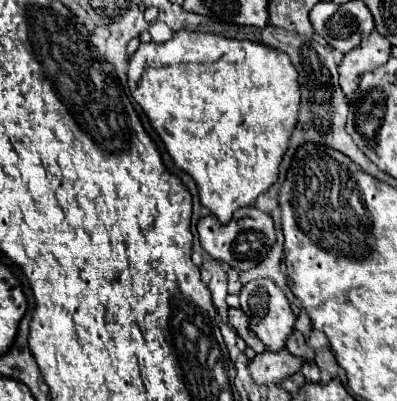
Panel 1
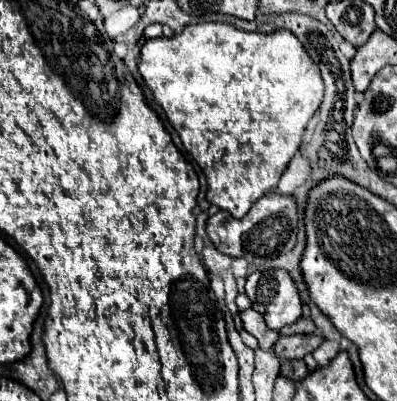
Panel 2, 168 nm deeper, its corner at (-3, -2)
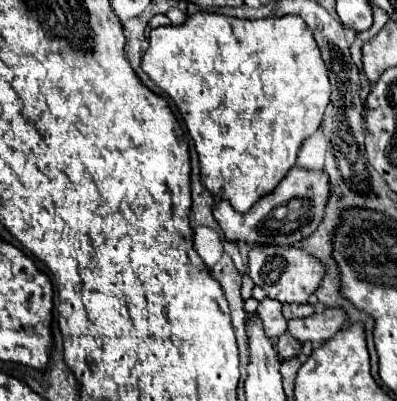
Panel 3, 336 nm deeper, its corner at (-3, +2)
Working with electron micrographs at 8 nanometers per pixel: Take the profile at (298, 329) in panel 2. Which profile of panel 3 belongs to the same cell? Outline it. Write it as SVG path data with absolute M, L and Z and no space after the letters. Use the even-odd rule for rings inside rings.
M291 304L291 306L283 306L283 316L287 320L305 318L305 316L311 316L313 312L315 312L315 308L311 304Z

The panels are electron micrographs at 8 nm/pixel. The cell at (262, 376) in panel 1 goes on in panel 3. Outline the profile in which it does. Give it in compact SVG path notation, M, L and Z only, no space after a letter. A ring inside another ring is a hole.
M319 308L315 314L289 322L289 332L299 342L323 344L333 334L337 334L347 322L347 314L343 308Z

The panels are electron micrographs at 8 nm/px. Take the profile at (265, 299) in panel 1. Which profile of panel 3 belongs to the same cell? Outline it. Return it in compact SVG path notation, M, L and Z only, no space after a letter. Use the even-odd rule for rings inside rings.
M259 246L249 252L249 274L253 282L267 290L269 298L275 298L279 302L307 302L307 298L319 288L325 266L319 258L313 254L307 254L305 250L297 246L281 248L281 246Z

